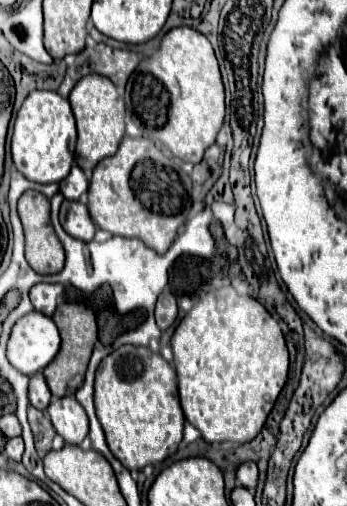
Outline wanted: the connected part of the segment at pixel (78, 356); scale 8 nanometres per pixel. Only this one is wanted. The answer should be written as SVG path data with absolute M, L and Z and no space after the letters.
M69 302L57 306L57 310L53 314L53 322L59 326L59 334L61 334L63 342L61 342L57 358L51 362L51 366L47 366L47 370L43 370L43 374L45 374L51 394L57 398L63 398L69 392L73 392L75 388L79 388L83 382L83 374L87 370L87 362L89 362L93 344L97 340L97 322L95 322L95 314L89 306L69 304Z

